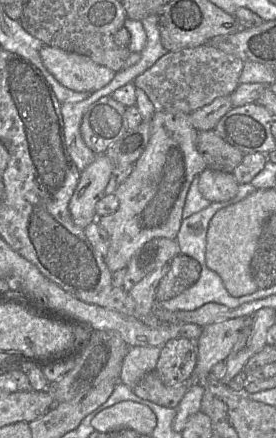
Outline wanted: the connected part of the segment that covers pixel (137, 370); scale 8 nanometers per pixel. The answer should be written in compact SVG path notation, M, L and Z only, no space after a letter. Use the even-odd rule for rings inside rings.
M129 347L121 368L120 382L133 388L147 373L154 371L161 347Z

